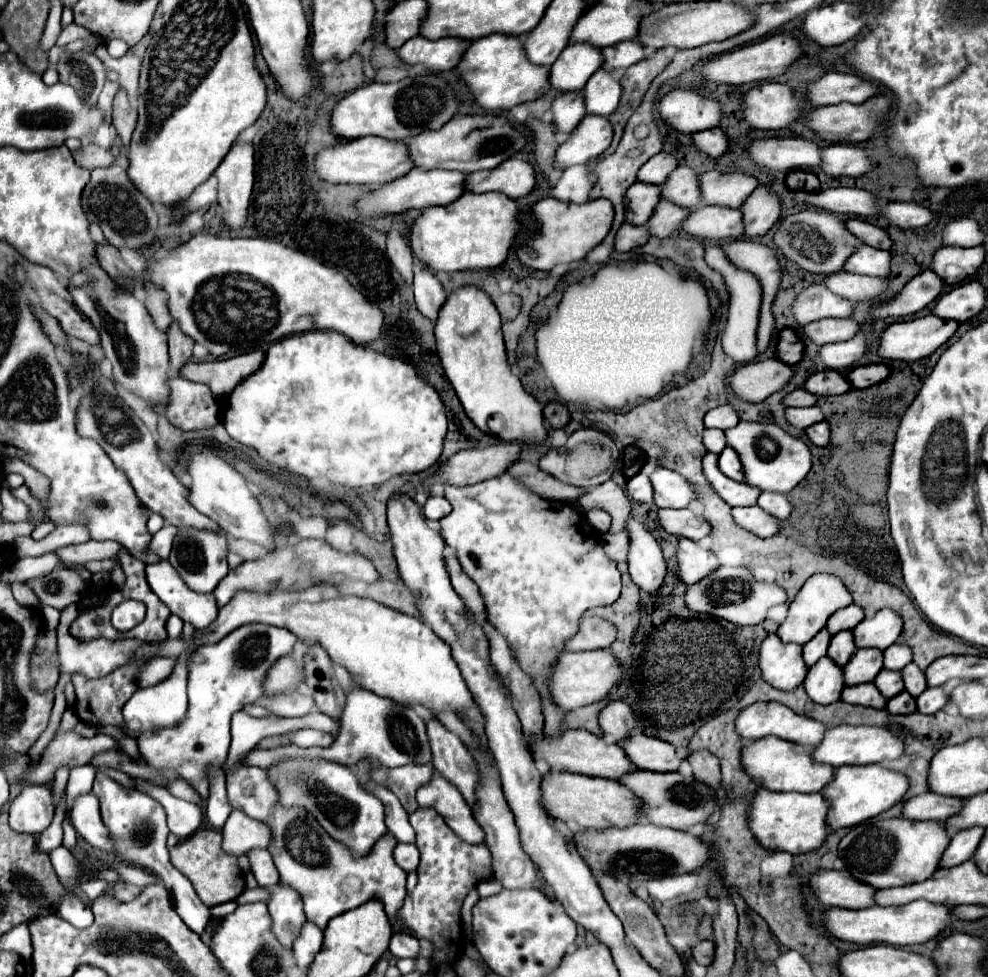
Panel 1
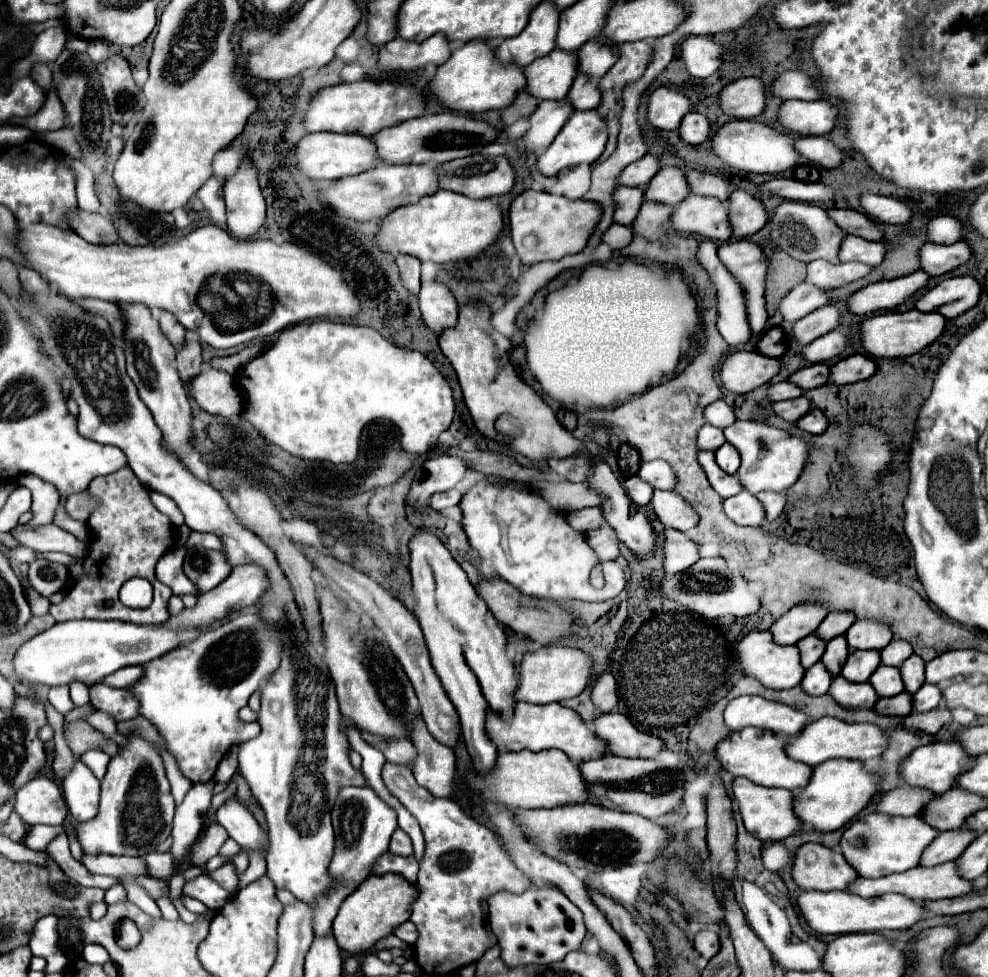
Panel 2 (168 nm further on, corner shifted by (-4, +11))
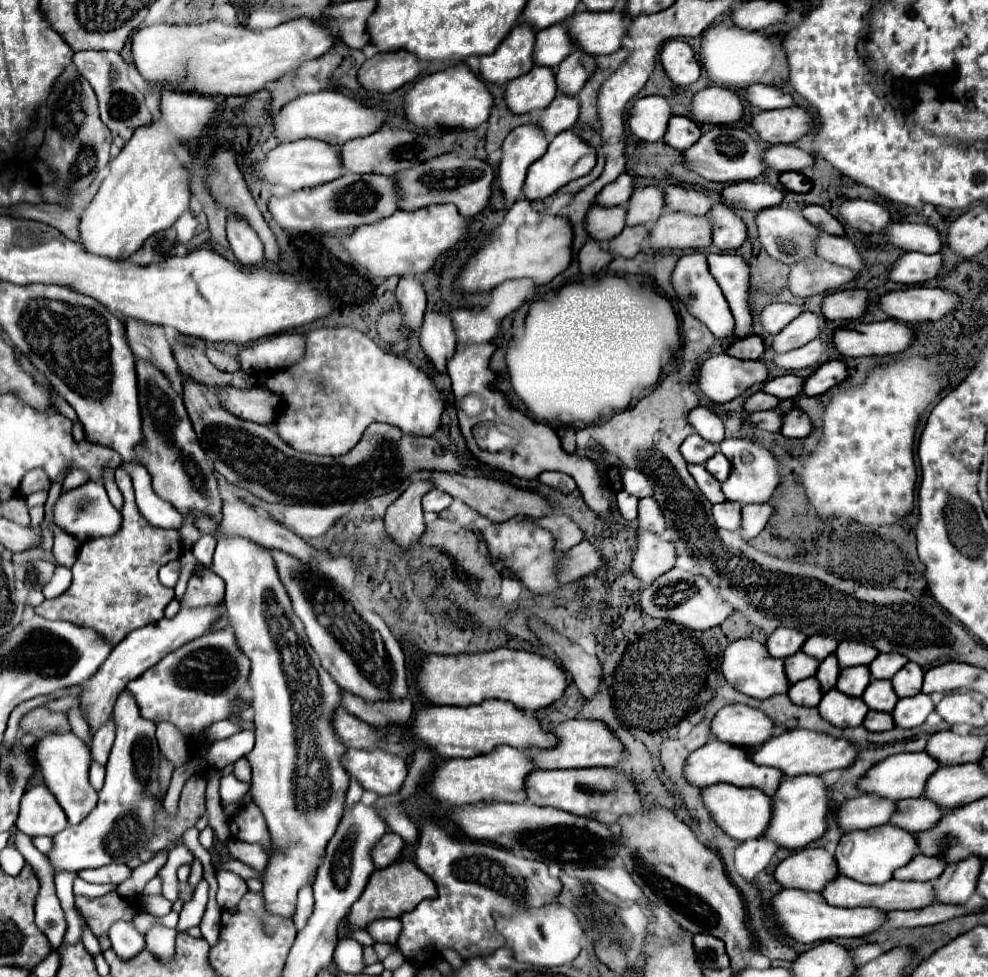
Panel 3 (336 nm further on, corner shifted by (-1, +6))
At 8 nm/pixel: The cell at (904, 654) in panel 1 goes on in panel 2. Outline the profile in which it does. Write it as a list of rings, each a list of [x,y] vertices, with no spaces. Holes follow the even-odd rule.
[[[892,639],[882,651],[882,665],[892,665],[892,667],[900,667],[902,661],[906,661],[912,655],[912,645],[904,639]]]

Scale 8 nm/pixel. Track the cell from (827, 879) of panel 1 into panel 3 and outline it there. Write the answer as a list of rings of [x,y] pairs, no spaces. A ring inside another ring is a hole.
[[[803,848],[777,866],[775,880],[783,888],[821,892],[837,874],[837,862],[825,848]]]

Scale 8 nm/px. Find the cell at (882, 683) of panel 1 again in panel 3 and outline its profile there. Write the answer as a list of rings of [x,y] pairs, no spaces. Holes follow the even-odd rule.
[[[871,680],[871,684],[863,692],[863,702],[869,706],[869,710],[877,712],[891,712],[897,700],[899,698],[889,680]]]

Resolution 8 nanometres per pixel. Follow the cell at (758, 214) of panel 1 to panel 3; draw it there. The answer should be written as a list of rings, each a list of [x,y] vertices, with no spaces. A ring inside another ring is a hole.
[[[715,204],[709,210],[709,220],[713,226],[713,246],[719,250],[735,250],[747,238],[747,228],[735,210],[727,204]]]

